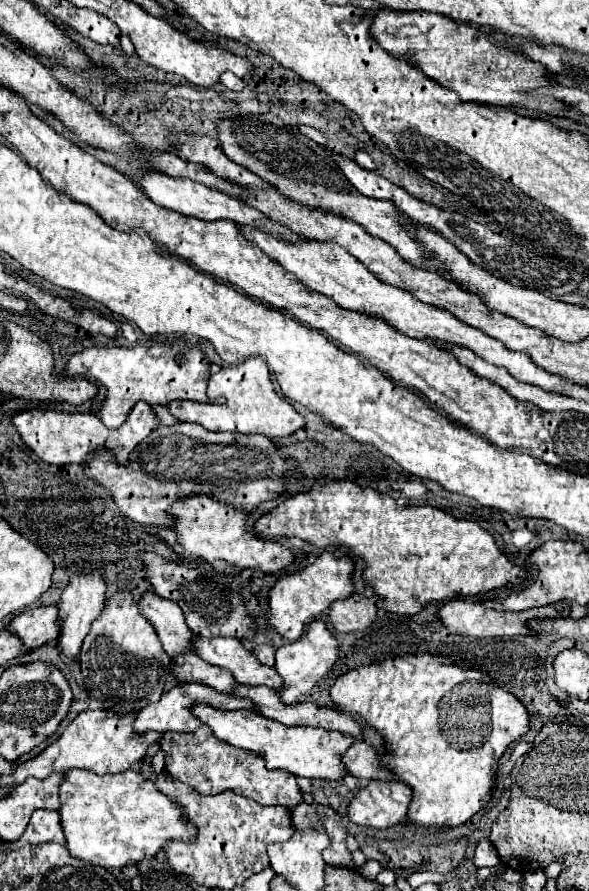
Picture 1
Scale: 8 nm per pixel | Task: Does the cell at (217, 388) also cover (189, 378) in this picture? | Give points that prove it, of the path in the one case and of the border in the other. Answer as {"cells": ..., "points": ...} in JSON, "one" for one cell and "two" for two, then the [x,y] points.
{"cells":"two","points":[[167,406],[172,401],[177,400],[188,400],[198,403],[209,403],[207,386],[211,375]]}

